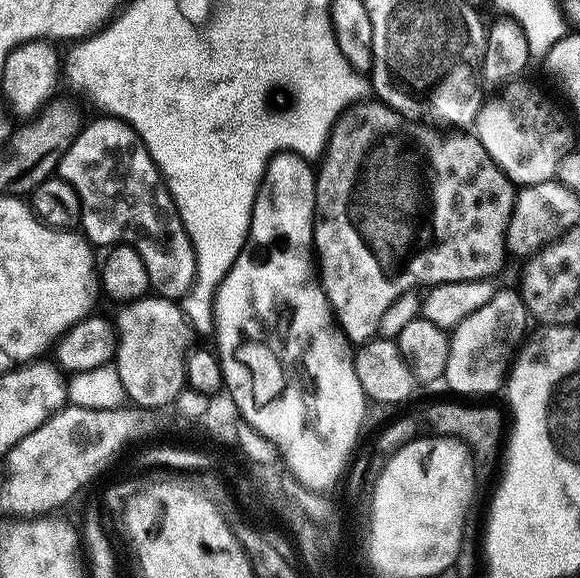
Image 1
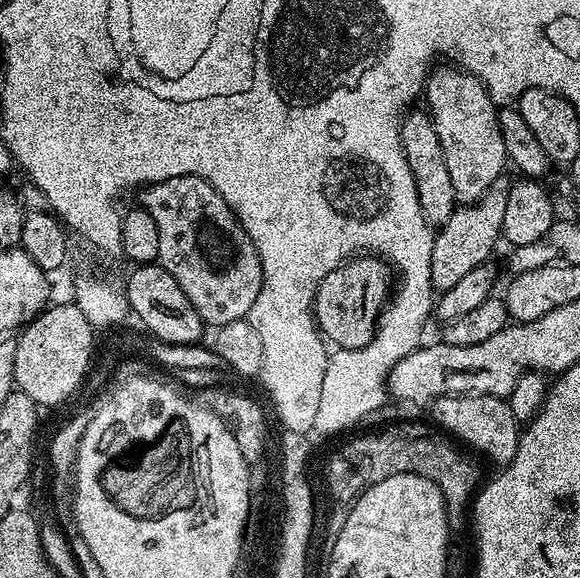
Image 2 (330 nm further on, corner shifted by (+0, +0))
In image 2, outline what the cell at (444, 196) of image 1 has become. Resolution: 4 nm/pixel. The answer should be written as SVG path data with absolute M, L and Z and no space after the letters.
M361 254L332 271L325 272L316 286L314 319L325 341L336 343L337 349L365 348L374 338L380 313L394 288L394 272L387 260Z

